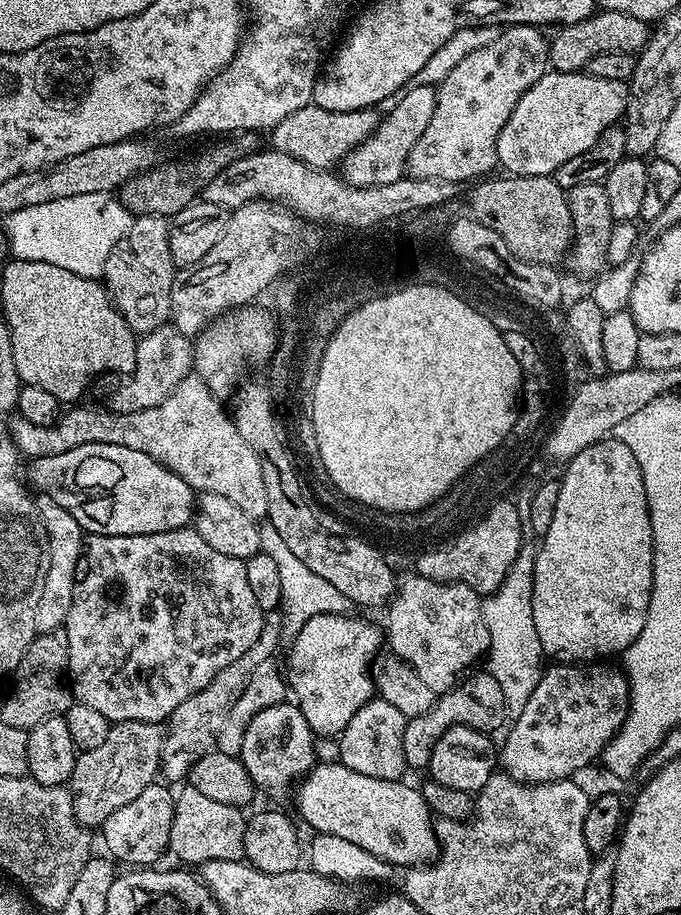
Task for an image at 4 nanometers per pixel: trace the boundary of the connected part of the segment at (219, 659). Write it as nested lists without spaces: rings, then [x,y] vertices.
[[[195,527],[175,528],[158,534],[134,534],[133,536],[93,536],[87,537],[82,553],[82,571],[74,590],[74,602],[70,602],[70,614],[64,623],[66,638],[70,642],[68,651],[68,675],[73,697],[79,703],[98,710],[109,722],[121,720],[137,720],[159,724],[167,721],[194,694],[198,694],[206,686],[212,684],[212,679],[226,670],[237,658],[242,658],[254,642],[258,642],[258,634],[264,629],[265,612],[260,609],[246,578],[246,566],[243,560],[230,558],[230,554],[222,554],[209,546],[196,532]]]

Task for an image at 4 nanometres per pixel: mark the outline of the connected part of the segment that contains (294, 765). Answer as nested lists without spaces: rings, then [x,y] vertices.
[[[285,702],[266,706],[262,714],[254,714],[250,726],[246,728],[246,738],[242,738],[239,758],[246,766],[253,785],[268,792],[284,792],[288,787],[304,779],[318,763],[316,757],[317,737],[306,722],[300,705]]]

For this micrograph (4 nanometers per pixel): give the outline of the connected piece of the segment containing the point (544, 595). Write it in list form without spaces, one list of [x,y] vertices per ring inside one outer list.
[[[605,438],[596,443],[592,443],[590,446],[586,446],[586,450],[580,451],[574,459],[567,461],[565,468],[568,469],[565,470],[564,476],[561,475],[559,477],[560,493],[558,494],[558,506],[554,506],[554,522],[550,522],[550,530],[546,530],[546,534],[542,537],[541,544],[544,545],[539,545],[536,553],[536,565],[534,566],[534,598],[532,599],[532,605],[534,606],[534,626],[538,626],[538,642],[542,642],[542,650],[549,661],[562,664],[600,662],[605,658],[612,658],[608,656],[619,657],[623,654],[623,652],[632,645],[634,638],[638,638],[638,634],[642,634],[642,622],[646,622],[646,614],[648,613],[648,607],[650,606],[650,594],[652,593],[652,527],[650,526],[650,514],[648,513],[646,486],[642,482],[642,474],[640,473],[640,467],[638,466],[638,458],[634,458],[634,453],[630,450],[630,446],[615,438]]]

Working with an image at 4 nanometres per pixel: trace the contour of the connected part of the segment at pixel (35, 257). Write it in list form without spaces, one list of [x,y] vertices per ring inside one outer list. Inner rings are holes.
[[[107,192],[80,194],[74,198],[58,198],[50,202],[42,202],[42,206],[30,206],[10,214],[6,218],[6,235],[8,250],[15,259],[33,260],[34,262],[50,262],[50,266],[62,266],[62,270],[70,270],[79,276],[96,278],[103,273],[106,257],[114,246],[118,246],[119,237],[132,225],[134,217],[127,212],[126,206],[115,195]]]

